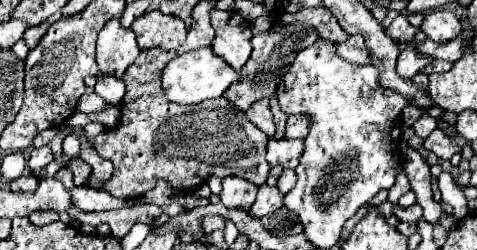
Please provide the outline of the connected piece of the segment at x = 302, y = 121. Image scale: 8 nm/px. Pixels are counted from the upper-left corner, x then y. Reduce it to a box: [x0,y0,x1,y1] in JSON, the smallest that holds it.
[286,116,310,140]

